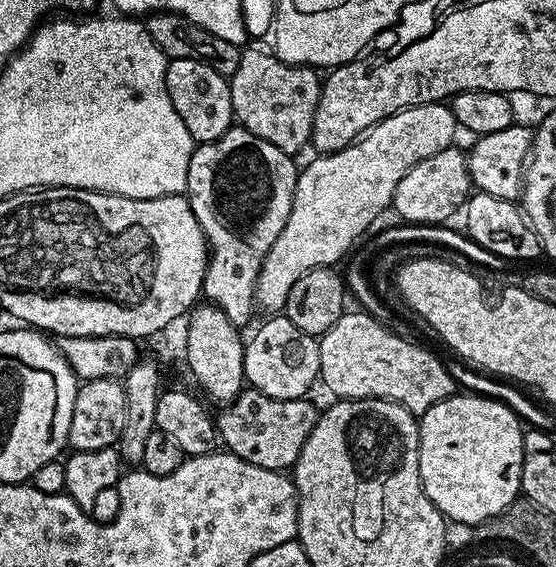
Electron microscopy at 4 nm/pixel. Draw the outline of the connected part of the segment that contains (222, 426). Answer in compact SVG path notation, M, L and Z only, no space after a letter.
M244 389L217 415L217 435L222 446L232 455L261 465L261 469L286 472L294 468L297 457L319 420L320 412L310 403L310 398L278 399L254 389Z

